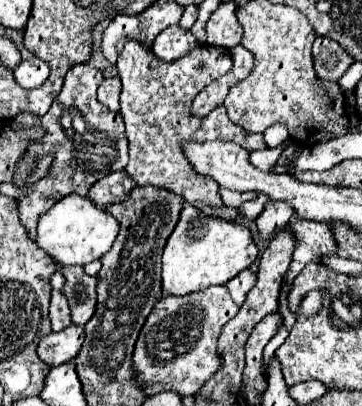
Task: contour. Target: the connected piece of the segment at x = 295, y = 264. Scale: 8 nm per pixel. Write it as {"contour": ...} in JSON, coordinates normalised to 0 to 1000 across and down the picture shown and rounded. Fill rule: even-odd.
{"contour":[[[812,539],[796,559],[818,579],[818,618],[812,618],[812,643],[807,643],[796,672],[790,672],[790,692],[785,692],[785,704],[771,729],[771,764],[782,776],[787,805],[804,813],[818,793],[818,783],[798,764],[793,732],[812,682],[823,682],[823,672],[834,667],[834,658],[845,648],[884,643],[890,633],[928,628],[934,603],[923,594],[912,554],[901,554],[901,549]]]}

